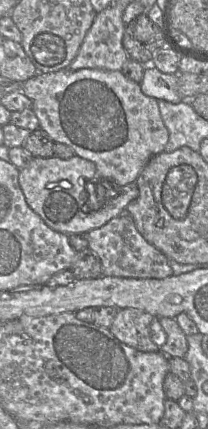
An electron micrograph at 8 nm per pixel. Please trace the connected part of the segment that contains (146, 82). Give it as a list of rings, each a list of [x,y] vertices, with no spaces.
[[[153,63],[144,66],[144,75],[142,81],[139,83],[141,91],[149,96],[164,101],[168,101],[170,103],[179,103],[181,101],[190,101],[190,100],[182,100],[177,92],[177,82],[178,82],[178,74],[167,74],[159,71]]]

